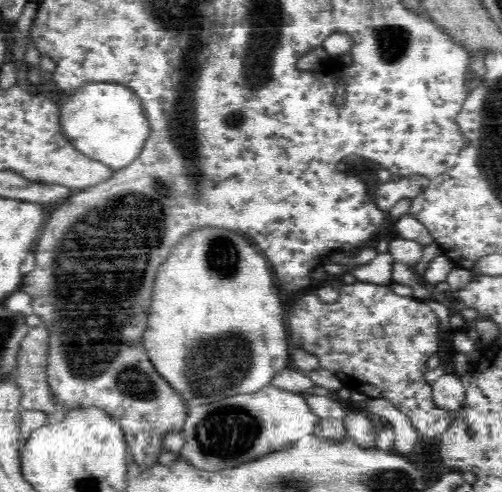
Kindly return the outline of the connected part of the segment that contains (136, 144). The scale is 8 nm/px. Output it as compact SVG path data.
M90 82L87 85L79 86L74 94L66 95L64 99L60 97L60 105L62 105L60 125L63 133L74 147L86 157L101 161L116 171L126 167L142 154L151 127L146 113L142 111L142 101L133 90L130 90L130 87L116 82Z

